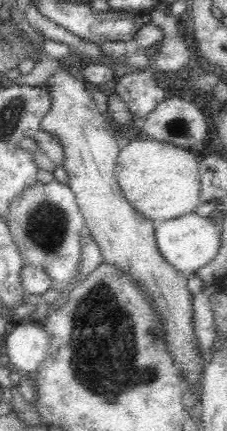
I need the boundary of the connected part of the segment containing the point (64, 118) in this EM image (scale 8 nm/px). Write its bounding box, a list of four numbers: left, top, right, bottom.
[40,67,203,384]

